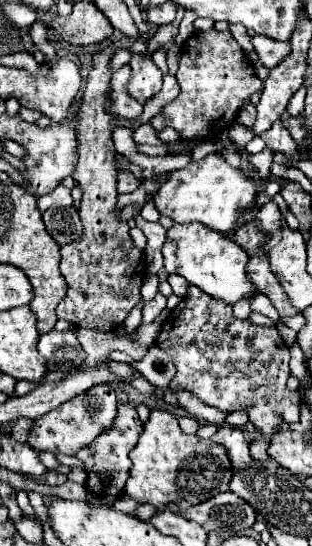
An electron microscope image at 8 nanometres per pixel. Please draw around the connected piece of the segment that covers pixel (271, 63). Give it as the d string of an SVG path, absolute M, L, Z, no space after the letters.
M254 36L252 44L256 50L258 62L266 68L274 68L290 52L288 42L274 42L272 38L266 38L266 36Z

